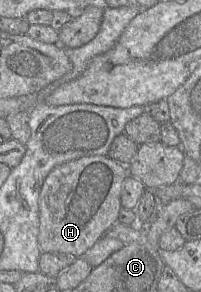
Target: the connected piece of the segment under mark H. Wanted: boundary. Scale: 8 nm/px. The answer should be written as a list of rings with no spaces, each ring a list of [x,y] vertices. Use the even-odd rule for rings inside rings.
[[[108,155],[82,157],[55,167],[45,178],[38,199],[38,244],[42,253],[82,257],[118,222],[121,191],[129,176],[127,166]]]

